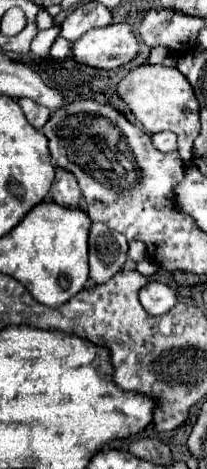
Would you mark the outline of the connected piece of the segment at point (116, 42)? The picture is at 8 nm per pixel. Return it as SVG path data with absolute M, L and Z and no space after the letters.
M114 23L104 29L92 29L72 43L72 55L78 63L96 69L116 69L130 63L138 53L138 39L130 25Z

